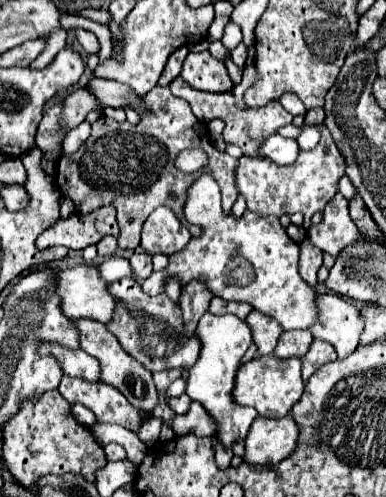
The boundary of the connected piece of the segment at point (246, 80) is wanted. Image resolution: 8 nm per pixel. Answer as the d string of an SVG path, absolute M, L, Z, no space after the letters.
M249 64L249 66L245 66L245 70L243 70L243 80L233 88L233 96L235 96L239 108L245 106L245 102L243 102L243 92L249 90L255 82L257 82L257 68L255 68L255 64Z

